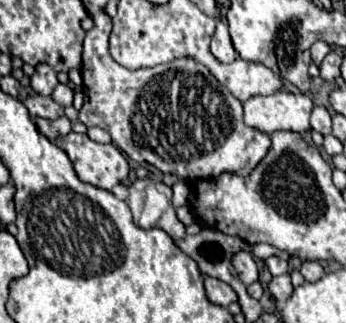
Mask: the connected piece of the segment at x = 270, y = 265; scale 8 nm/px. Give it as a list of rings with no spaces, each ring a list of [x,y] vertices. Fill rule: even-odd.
[[[270,256],[270,258],[264,260],[264,264],[266,264],[266,268],[270,270],[272,276],[288,274],[288,262],[286,262],[286,260],[280,260],[280,258],[276,258],[276,256]]]

